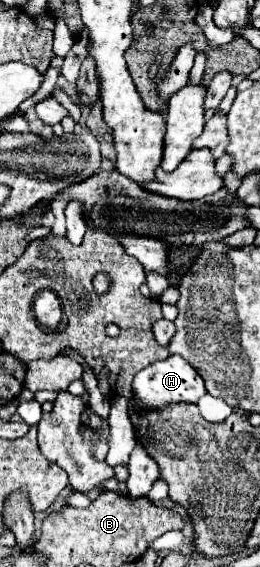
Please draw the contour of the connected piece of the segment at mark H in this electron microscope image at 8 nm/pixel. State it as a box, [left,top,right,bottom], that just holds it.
[132,355,206,415]

